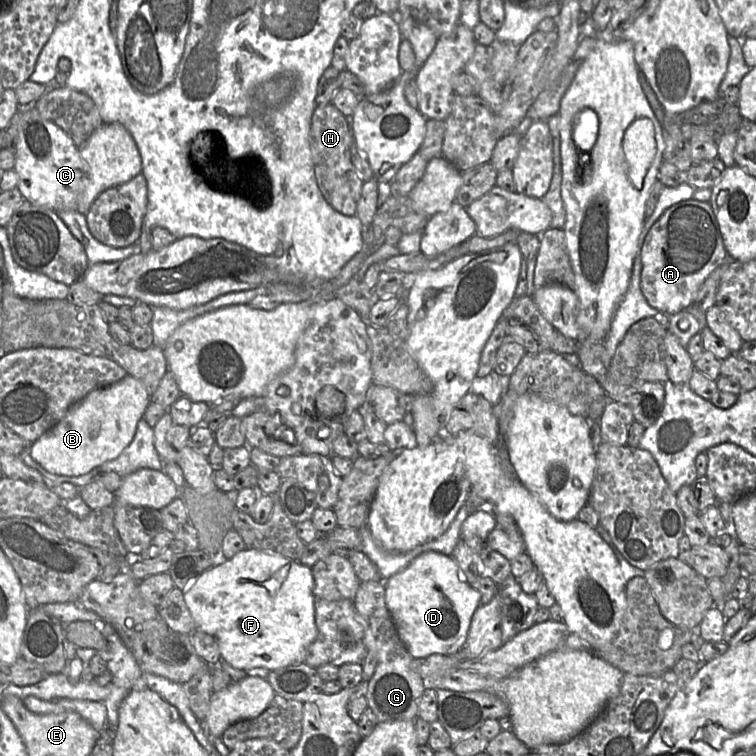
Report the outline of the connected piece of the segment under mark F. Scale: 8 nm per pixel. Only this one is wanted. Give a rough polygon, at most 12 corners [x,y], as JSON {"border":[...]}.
{"border":[[245,549],[184,590],[245,671],[304,663],[310,567]]}

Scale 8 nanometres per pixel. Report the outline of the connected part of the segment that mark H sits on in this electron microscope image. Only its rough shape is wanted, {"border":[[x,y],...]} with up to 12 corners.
{"border":[[316,106],[309,145],[317,186],[345,216],[364,184],[348,117]]}

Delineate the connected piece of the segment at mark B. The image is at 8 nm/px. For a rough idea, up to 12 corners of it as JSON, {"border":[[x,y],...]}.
{"border":[[127,374],[72,404],[29,447],[84,475],[132,442],[151,396]]}

